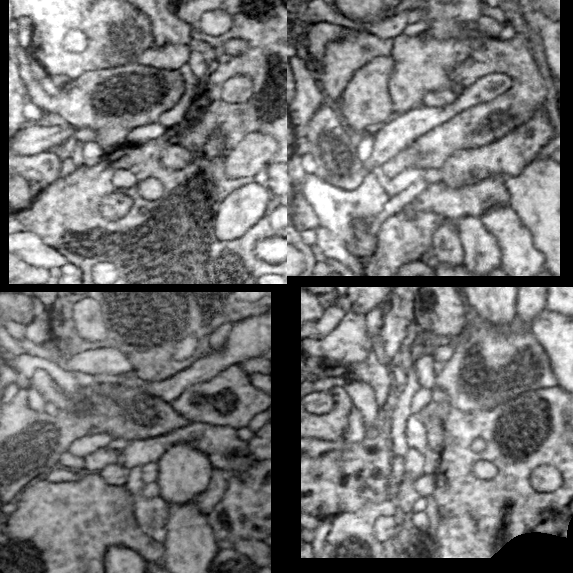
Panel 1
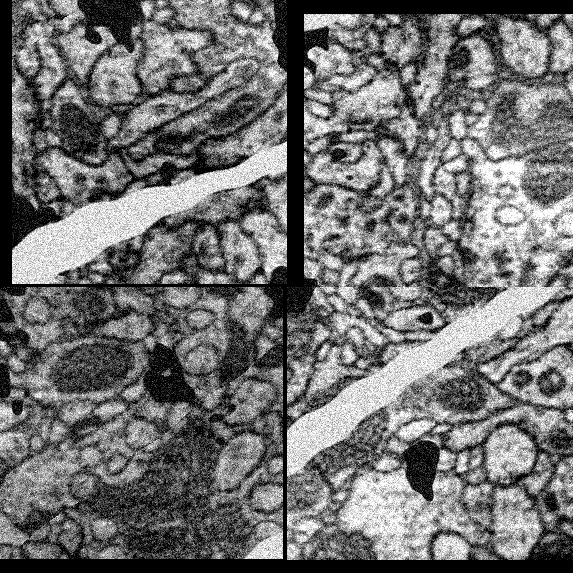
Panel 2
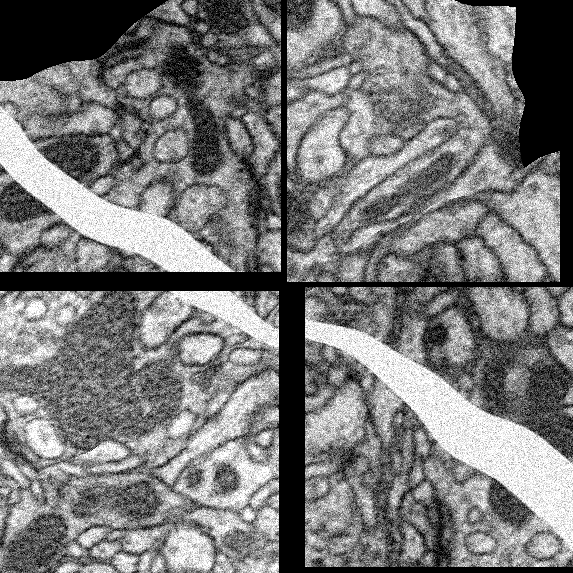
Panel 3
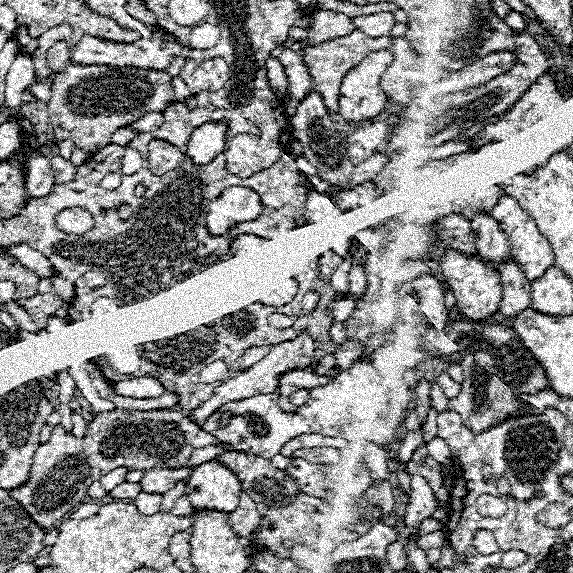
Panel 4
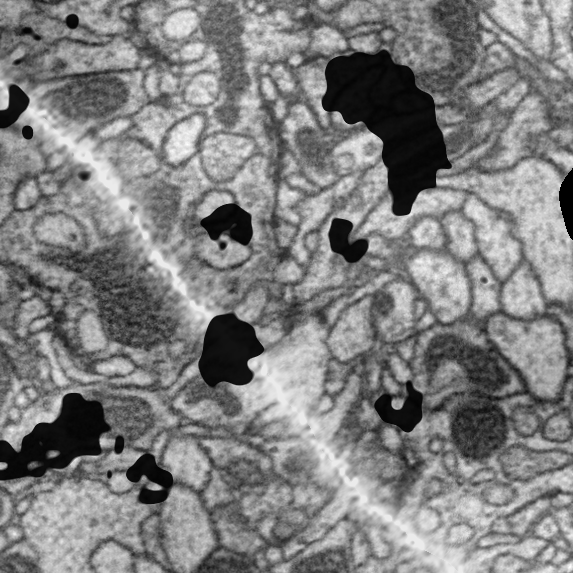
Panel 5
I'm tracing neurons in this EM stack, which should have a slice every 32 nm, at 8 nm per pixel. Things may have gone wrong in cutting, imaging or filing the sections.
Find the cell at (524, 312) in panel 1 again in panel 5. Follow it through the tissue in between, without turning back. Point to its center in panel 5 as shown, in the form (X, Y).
(485, 289)

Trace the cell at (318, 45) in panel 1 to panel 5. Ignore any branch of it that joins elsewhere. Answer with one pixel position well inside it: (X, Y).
(326, 40)

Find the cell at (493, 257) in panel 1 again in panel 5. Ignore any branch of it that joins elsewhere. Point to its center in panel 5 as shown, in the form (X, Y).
(461, 233)

